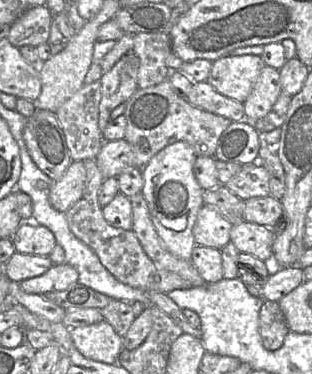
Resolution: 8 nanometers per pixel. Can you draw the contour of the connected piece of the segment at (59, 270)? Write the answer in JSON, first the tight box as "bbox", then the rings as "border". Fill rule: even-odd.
{"bbox":[20,263,78,295],"border":[[[67,263],[53,266],[44,274],[24,280],[20,288],[28,294],[44,295],[48,292],[63,291],[78,282],[78,271]]]}

